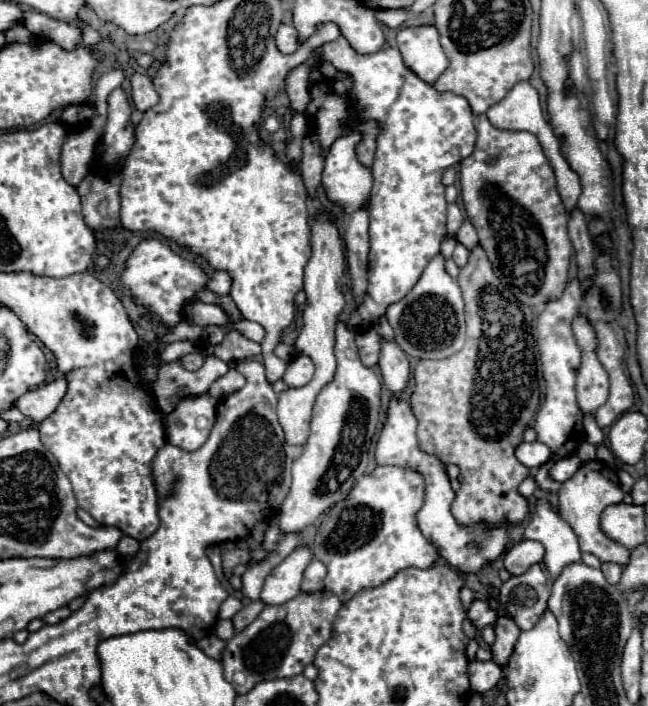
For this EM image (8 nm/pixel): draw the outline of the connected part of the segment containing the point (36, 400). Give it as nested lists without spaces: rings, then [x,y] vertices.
[[[60,377],[56,381],[44,383],[32,391],[28,391],[26,395],[22,395],[16,401],[16,407],[24,415],[30,415],[32,419],[46,419],[62,401],[62,397],[66,395],[66,389],[68,389],[68,379]]]

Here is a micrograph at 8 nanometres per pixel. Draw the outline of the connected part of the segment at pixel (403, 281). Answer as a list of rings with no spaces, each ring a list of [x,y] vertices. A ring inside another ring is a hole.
[[[340,35],[336,41],[324,45],[324,59],[330,61],[340,73],[346,73],[352,83],[352,101],[362,111],[362,117],[376,119],[382,125],[378,135],[376,159],[372,165],[372,199],[370,199],[370,257],[368,257],[368,287],[360,305],[352,309],[346,325],[354,333],[372,329],[378,317],[384,315],[386,307],[400,301],[420,279],[424,267],[440,251],[440,243],[446,237],[446,199],[444,185],[438,181],[442,173],[460,163],[474,151],[476,129],[474,115],[468,101],[454,93],[438,93],[432,85],[420,81],[400,57],[398,49],[382,49],[372,55],[356,53],[350,43]]]

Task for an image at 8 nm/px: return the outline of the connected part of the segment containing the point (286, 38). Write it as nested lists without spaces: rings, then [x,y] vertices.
[[[280,25],[276,33],[276,47],[280,53],[294,53],[298,49],[298,33],[294,25]]]

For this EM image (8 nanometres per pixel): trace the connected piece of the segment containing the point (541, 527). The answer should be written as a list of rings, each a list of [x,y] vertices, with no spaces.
[[[548,501],[536,503],[524,537],[544,545],[544,565],[550,573],[550,583],[554,583],[568,563],[582,561],[582,553],[578,547],[578,537],[570,529],[570,525],[550,505],[548,509],[544,509],[544,505],[548,505]]]

